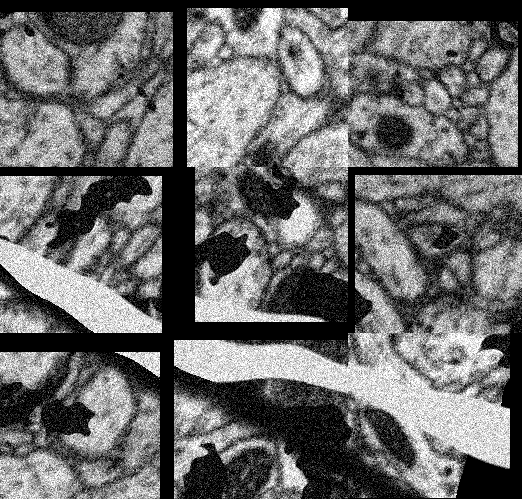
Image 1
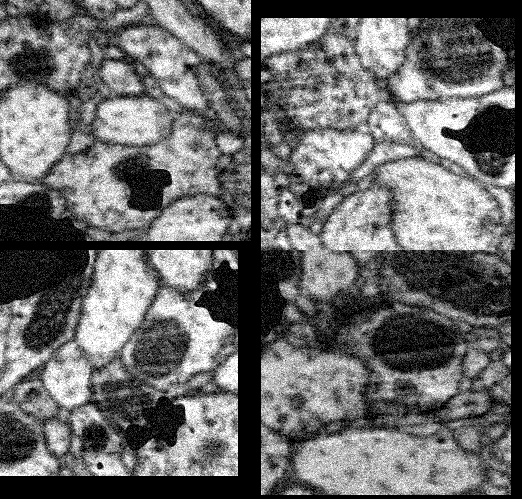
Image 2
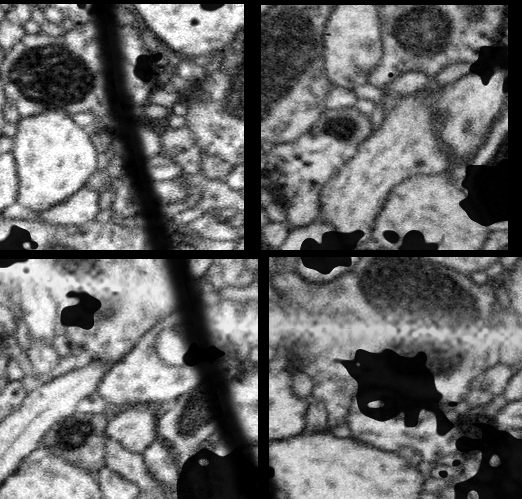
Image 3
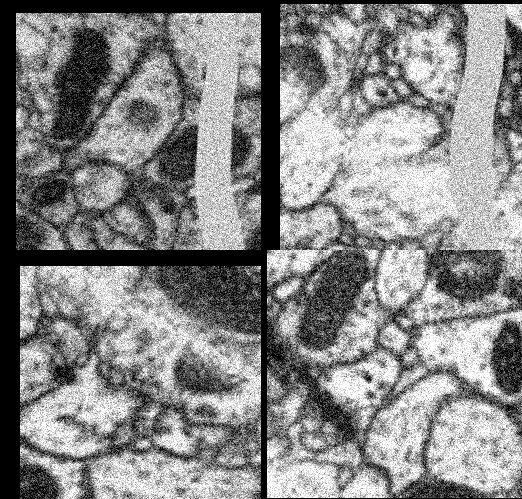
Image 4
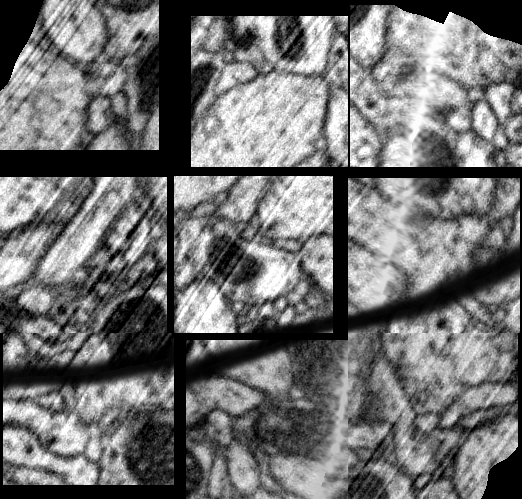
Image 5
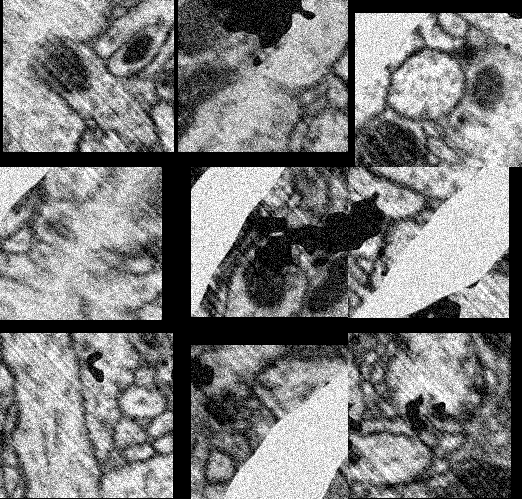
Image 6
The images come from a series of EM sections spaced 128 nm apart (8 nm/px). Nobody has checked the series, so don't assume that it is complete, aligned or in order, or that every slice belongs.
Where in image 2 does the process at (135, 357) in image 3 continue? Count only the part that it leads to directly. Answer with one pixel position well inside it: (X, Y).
(124, 288)

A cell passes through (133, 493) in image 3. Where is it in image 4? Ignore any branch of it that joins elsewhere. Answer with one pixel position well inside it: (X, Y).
(78, 233)

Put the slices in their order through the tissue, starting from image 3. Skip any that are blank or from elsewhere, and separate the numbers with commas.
3, 4, 2, 5, 1, 6

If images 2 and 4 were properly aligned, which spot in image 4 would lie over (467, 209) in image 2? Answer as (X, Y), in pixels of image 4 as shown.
(483, 432)

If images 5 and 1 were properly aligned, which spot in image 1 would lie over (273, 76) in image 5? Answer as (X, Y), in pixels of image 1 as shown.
(228, 51)

